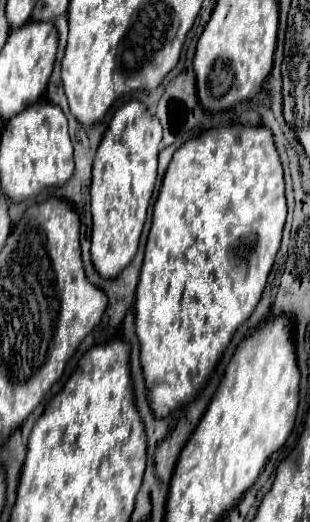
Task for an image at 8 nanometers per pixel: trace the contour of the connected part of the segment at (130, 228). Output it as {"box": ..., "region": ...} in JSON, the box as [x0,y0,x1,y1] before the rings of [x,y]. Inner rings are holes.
{"box":[91,100,161,278],"region":[[[131,100],[115,112],[97,148],[91,184],[91,258],[95,270],[103,278],[115,278],[137,252],[147,206],[155,186],[159,144],[161,124],[157,116],[153,116],[139,100]]]}

